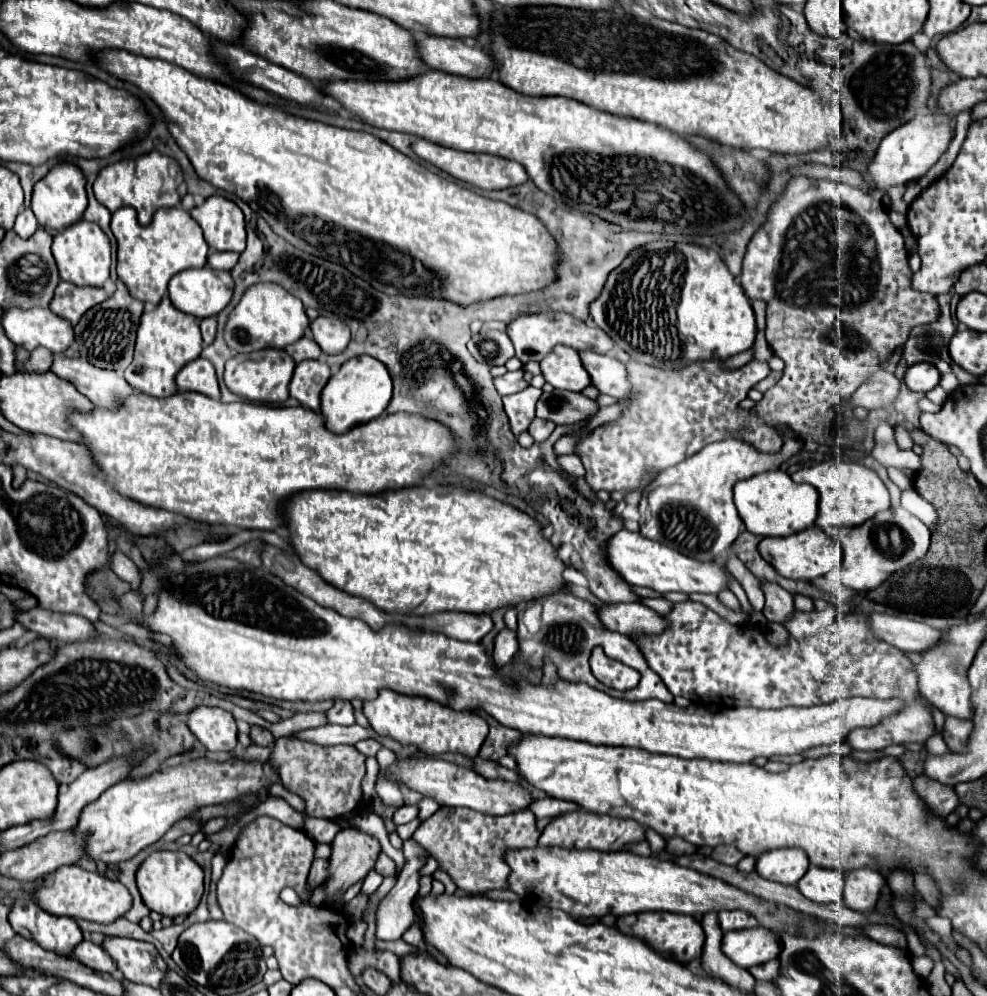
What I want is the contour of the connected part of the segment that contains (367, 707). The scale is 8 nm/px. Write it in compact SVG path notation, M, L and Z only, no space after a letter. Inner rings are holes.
M378 692L376 700L364 704L364 716L380 736L388 736L402 746L416 746L420 756L452 752L474 758L478 756L478 750L488 734L488 724L474 712L454 712L444 708L444 704L434 704L434 700L422 700L420 696L398 696L396 692Z

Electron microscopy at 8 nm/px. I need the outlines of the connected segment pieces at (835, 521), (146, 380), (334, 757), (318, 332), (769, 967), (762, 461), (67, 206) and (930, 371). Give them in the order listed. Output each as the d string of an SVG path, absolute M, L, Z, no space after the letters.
M826 460L810 468L800 468L792 474L794 482L812 484L820 494L820 508L818 508L818 526L858 526L878 512L890 508L890 496L884 482L878 474L862 464L844 462L844 460Z
M168 296L162 298L162 302L156 306L152 312L144 312L138 328L138 338L136 338L136 352L132 364L126 368L124 378L132 388L138 388L140 392L148 396L170 396L176 392L176 374L178 370L196 360L202 352L202 336L198 328L200 320L182 314L172 306Z
M294 736L278 738L272 748L270 764L276 768L282 786L298 794L306 802L306 814L312 818L334 820L346 814L352 814L362 798L362 778L366 756L360 754L354 746L338 746L338 748L322 748L318 744L302 742Z
M318 316L310 324L310 330L324 354L340 354L350 342L350 328L346 328L346 324L342 324L338 318Z
M770 960L766 964L754 966L754 968L750 968L750 972L756 980L774 980L778 974L778 960Z
M788 438L778 454L762 454L738 440L722 440L704 446L698 454L660 472L658 480L642 494L640 500L640 534L666 544L700 562L716 560L738 538L742 520L732 502L736 482L754 474L780 468L790 456L798 454L802 440Z
M58 162L54 168L50 168L50 172L34 184L34 192L32 192L32 212L38 220L38 224L46 226L46 228L54 228L54 230L64 230L64 228L76 224L78 220L82 220L82 214L88 206L84 186L86 186L84 174L76 164Z
M918 362L914 366L910 366L904 374L904 382L912 392L928 392L932 390L940 380L940 372L936 370L936 366L928 364L928 362Z

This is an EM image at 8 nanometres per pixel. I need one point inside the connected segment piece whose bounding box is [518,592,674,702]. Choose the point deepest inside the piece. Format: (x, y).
(568, 633)

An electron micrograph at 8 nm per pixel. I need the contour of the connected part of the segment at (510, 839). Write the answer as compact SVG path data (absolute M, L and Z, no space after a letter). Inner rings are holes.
M442 808L434 816L424 820L414 832L414 840L418 840L430 852L430 856L438 860L440 868L452 876L458 888L470 894L484 894L494 888L506 888L506 876L510 868L504 862L504 852L510 848L532 848L538 844L538 836L540 832L536 830L536 818L528 808L516 810L506 816L490 816L470 808Z

